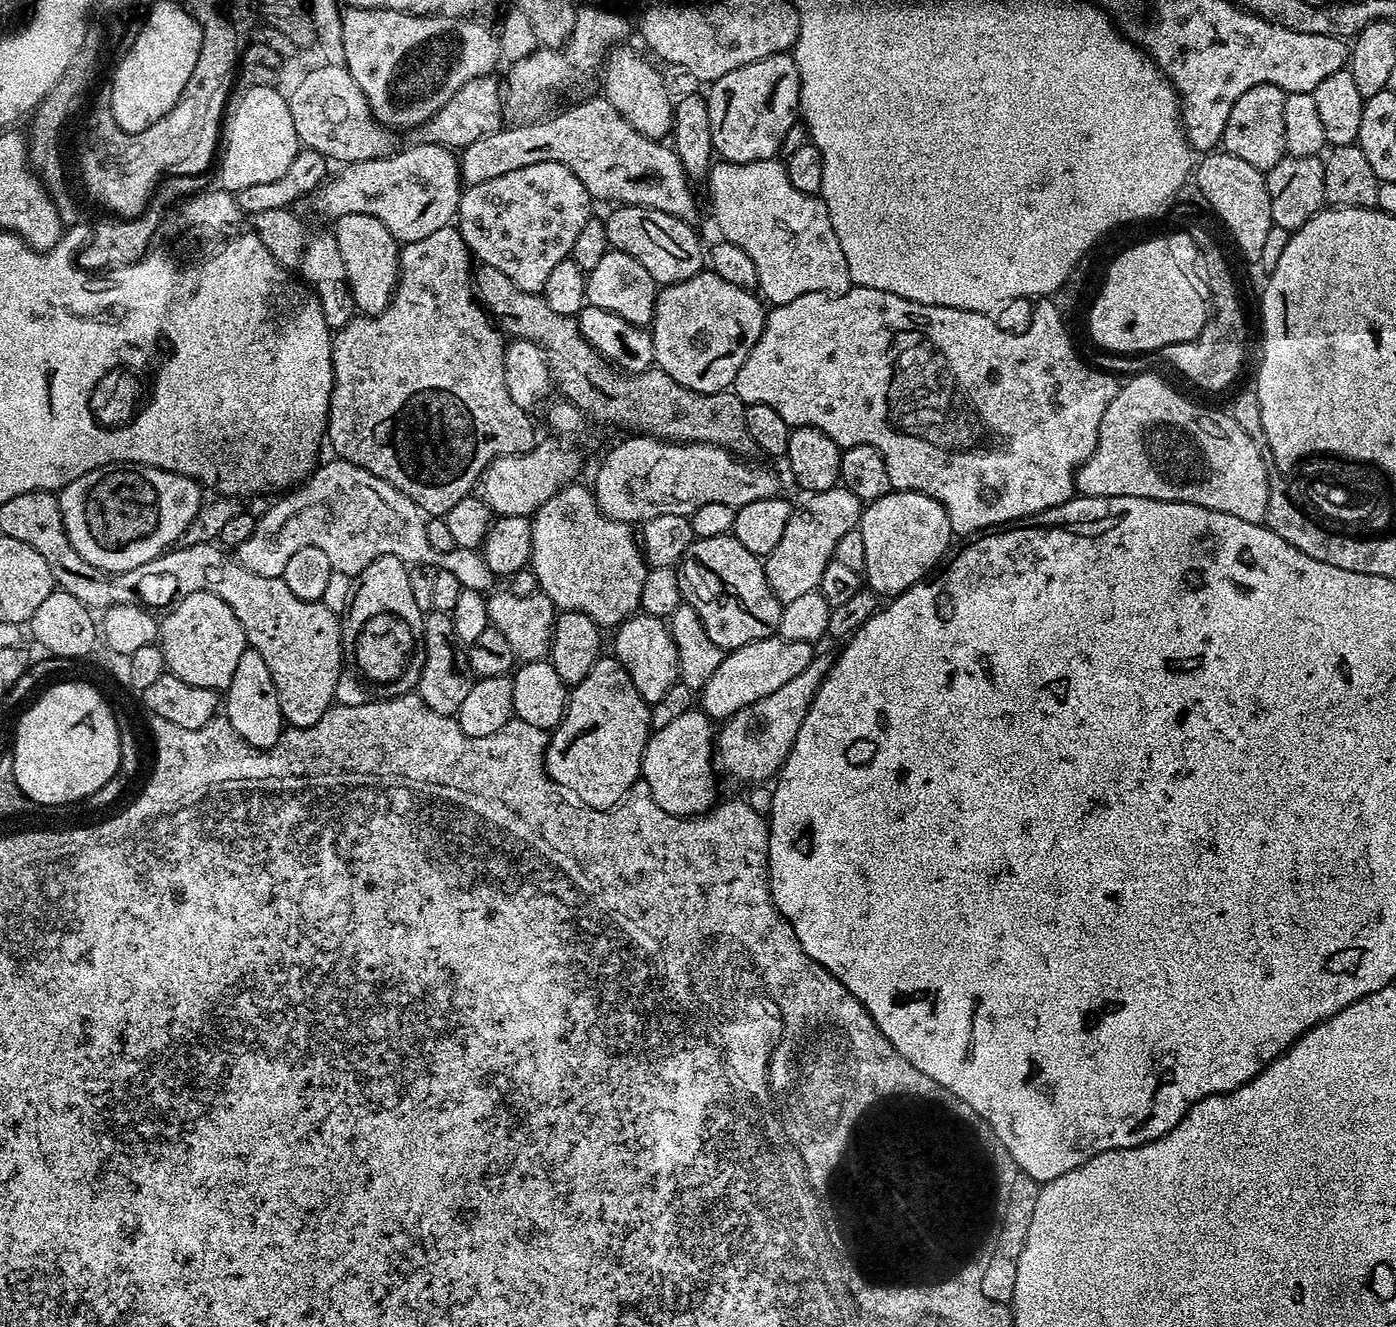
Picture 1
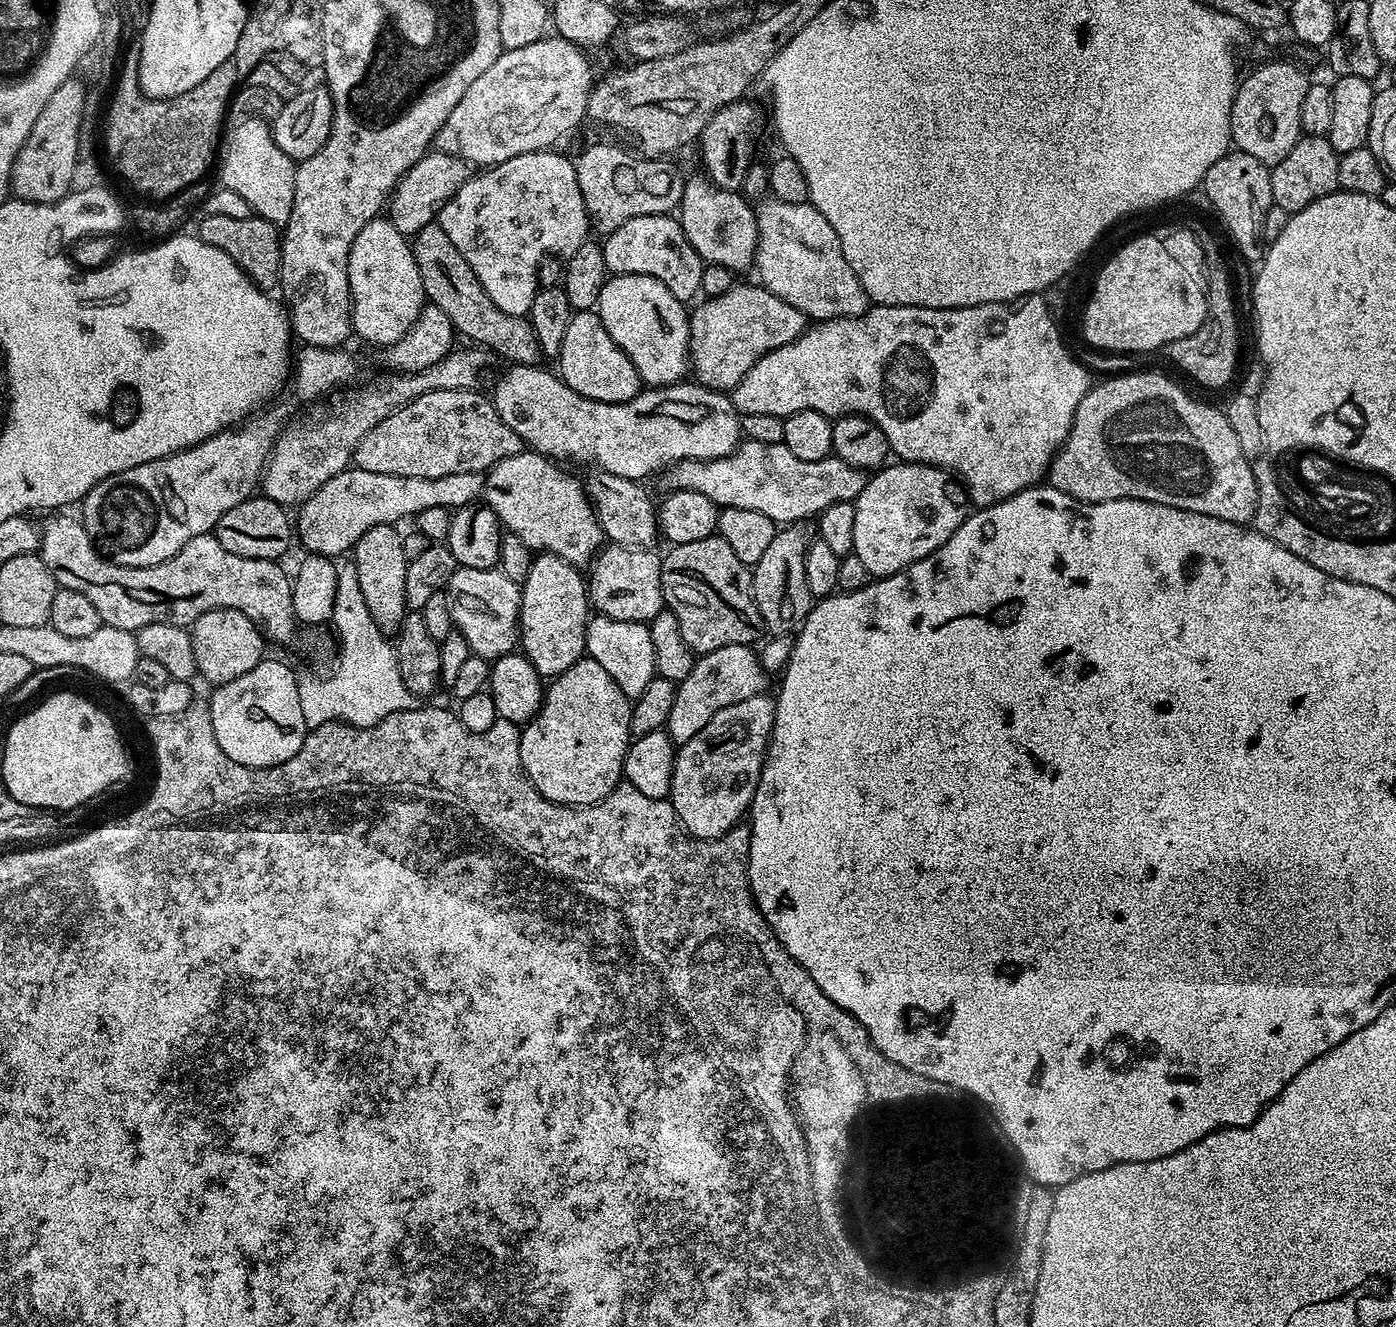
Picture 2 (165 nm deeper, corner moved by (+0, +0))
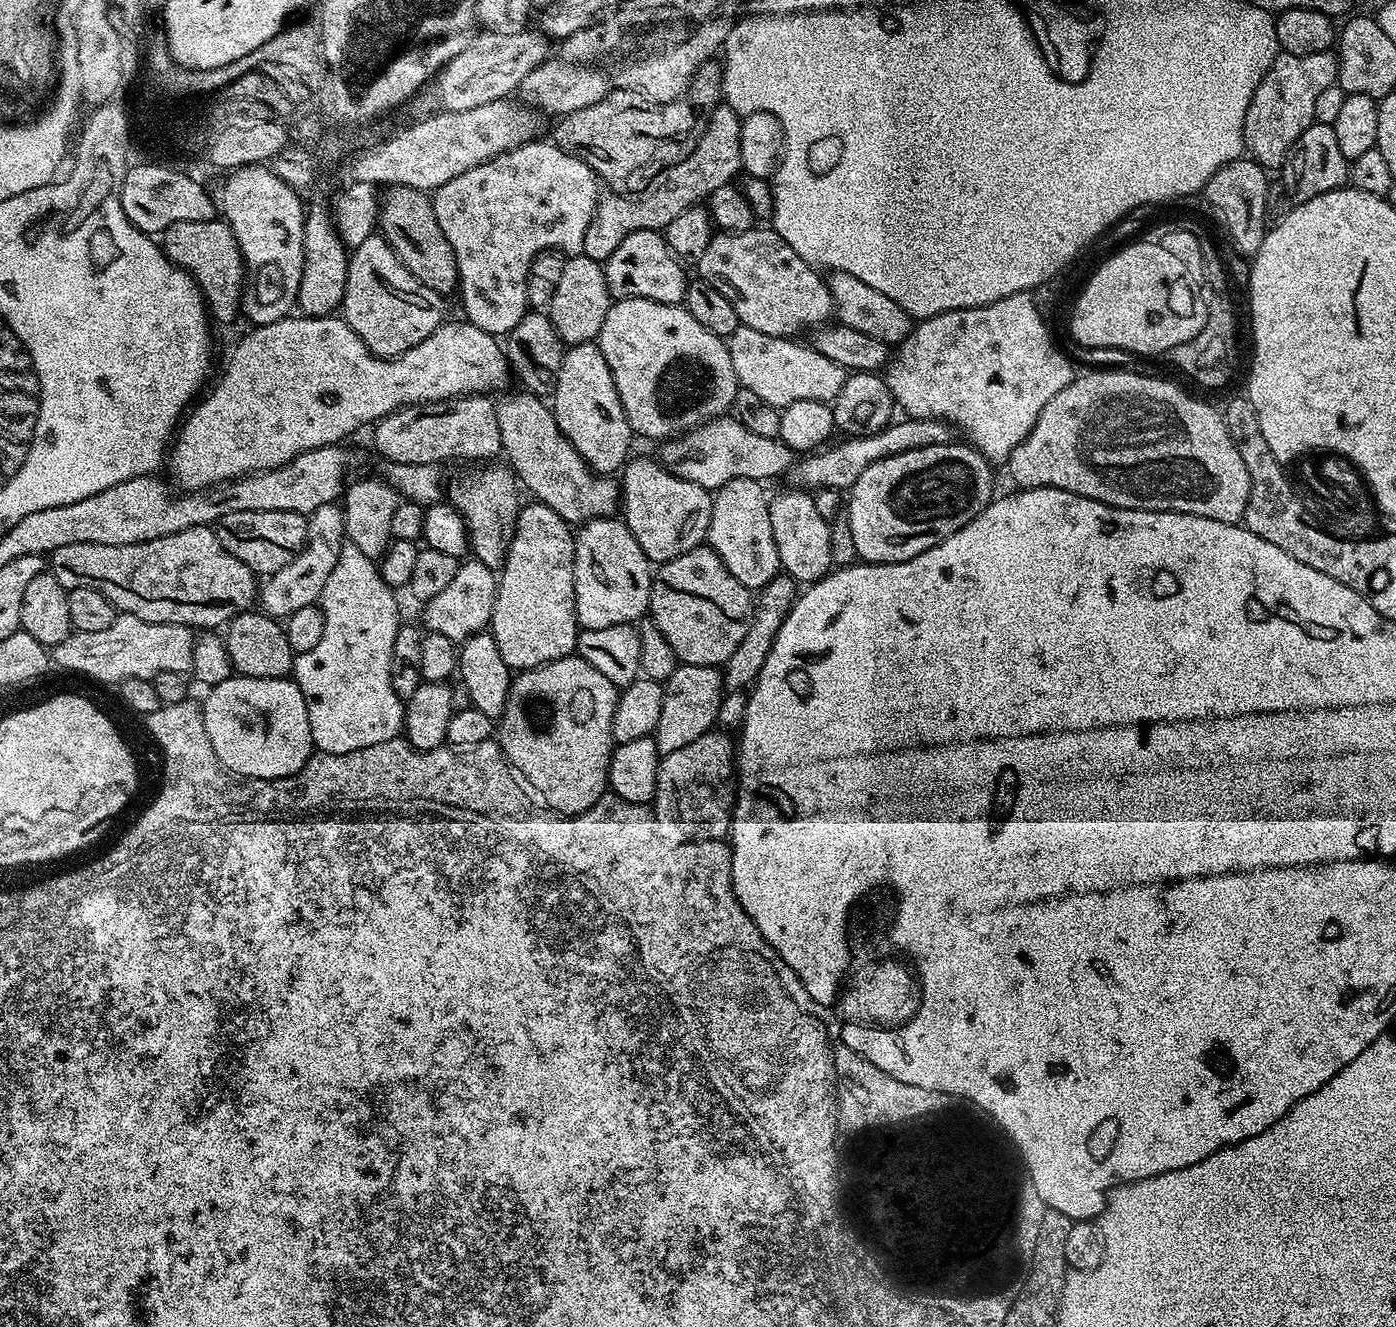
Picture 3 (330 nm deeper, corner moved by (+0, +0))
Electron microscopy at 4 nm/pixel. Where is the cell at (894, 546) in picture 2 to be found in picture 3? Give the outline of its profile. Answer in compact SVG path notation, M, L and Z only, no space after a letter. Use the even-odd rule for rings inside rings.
M967 442L922 446L894 454L866 466L858 482L847 493L846 511L850 530L854 533L856 555L869 564L901 564L950 538L954 530L966 526L994 499L992 468L977 448Z

